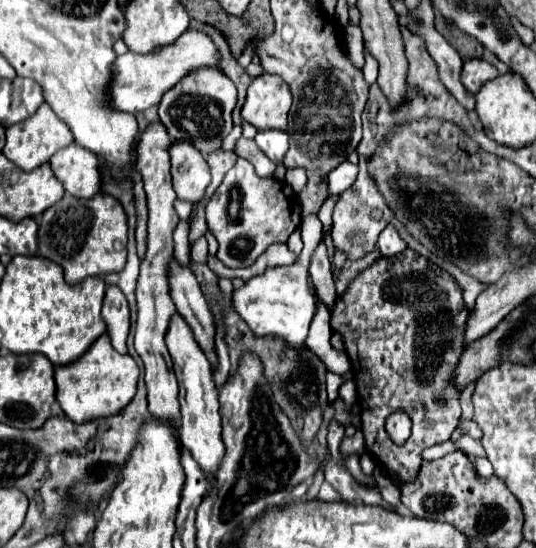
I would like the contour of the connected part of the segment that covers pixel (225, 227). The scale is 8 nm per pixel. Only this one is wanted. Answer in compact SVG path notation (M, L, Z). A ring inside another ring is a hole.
M239 158L207 204L207 224L219 242L217 258L229 268L245 268L251 266L267 246L287 242L289 234L301 224L301 216L295 216L295 204L297 196L285 182L259 178L251 162Z

